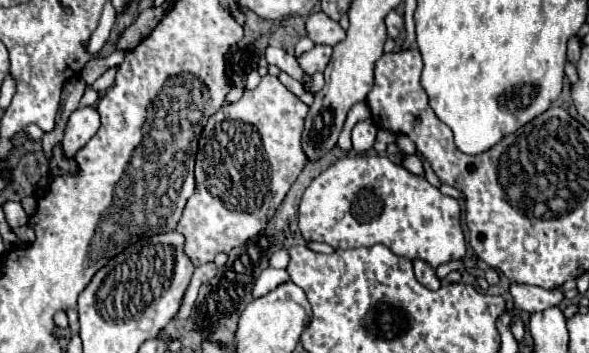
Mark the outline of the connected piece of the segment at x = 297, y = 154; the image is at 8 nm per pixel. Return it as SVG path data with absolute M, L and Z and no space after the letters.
M265 75L255 89L245 89L237 103L225 103L209 117L195 157L195 193L187 201L175 227L175 231L185 237L183 251L195 267L213 261L217 253L229 253L267 227L275 209L285 199L289 187L307 163L307 155L301 147L301 133L307 111L309 107L297 95L287 91L279 79Z

